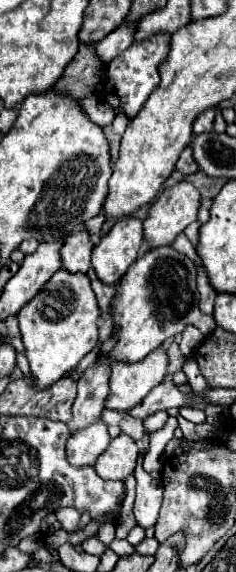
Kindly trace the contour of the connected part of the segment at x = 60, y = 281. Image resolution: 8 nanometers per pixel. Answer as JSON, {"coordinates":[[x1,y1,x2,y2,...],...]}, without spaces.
{"coordinates":[[59,269,41,291,17,313,25,355,33,375,33,389,41,391,65,377,99,341,99,305,85,273,67,273]]}

